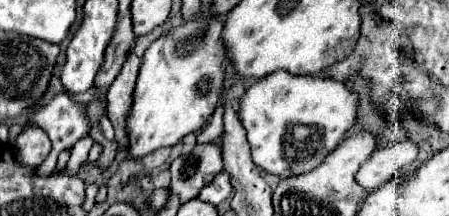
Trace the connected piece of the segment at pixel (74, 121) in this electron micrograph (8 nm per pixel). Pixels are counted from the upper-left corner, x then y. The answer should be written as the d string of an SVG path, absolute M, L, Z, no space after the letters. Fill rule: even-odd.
M66 92L34 110L26 126L38 126L46 130L52 140L52 151L35 169L39 176L50 175L56 168L60 152L68 146L74 146L84 134L90 132L90 120L84 112L84 104L72 102Z

